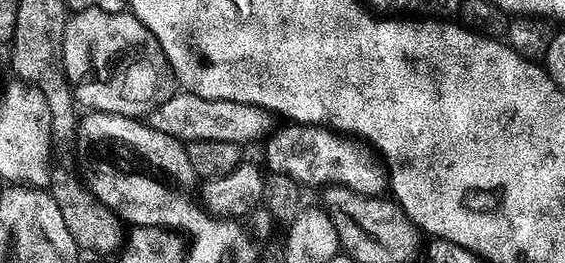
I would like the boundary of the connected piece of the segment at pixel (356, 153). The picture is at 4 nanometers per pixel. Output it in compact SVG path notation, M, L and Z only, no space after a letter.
M286 123L266 138L265 168L270 173L288 175L299 187L322 185L358 193L361 197L380 197L388 189L388 169L383 158L367 142L354 135L339 133L325 125Z

